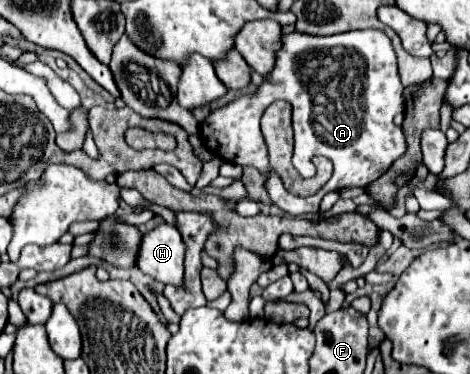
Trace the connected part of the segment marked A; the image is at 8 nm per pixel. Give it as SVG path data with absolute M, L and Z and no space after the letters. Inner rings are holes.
M357 30L357 32L345 32L335 36L311 36L301 32L291 32L283 36L283 44L279 52L275 54L275 68L263 78L263 84L257 88L257 92L243 94L235 100L231 100L227 106L221 106L213 110L203 122L201 122L201 140L203 144L221 160L237 164L241 168L253 166L265 176L265 188L269 192L269 198L273 204L283 208L287 214L299 216L299 214L317 214L319 202L327 192L335 192L341 188L365 188L367 184L375 182L379 176L383 176L391 164L401 158L407 150L403 132L399 126L393 124L393 118L397 112L403 110L403 84L399 80L397 60L391 46L391 40L381 30ZM275 100L287 100L293 106L293 130L295 130L295 150L293 150L293 166L303 178L315 176L315 166L311 164L313 156L327 156L333 162L333 176L331 180L313 196L299 198L285 190L279 174L271 172L267 144L261 134L261 116L269 104Z

